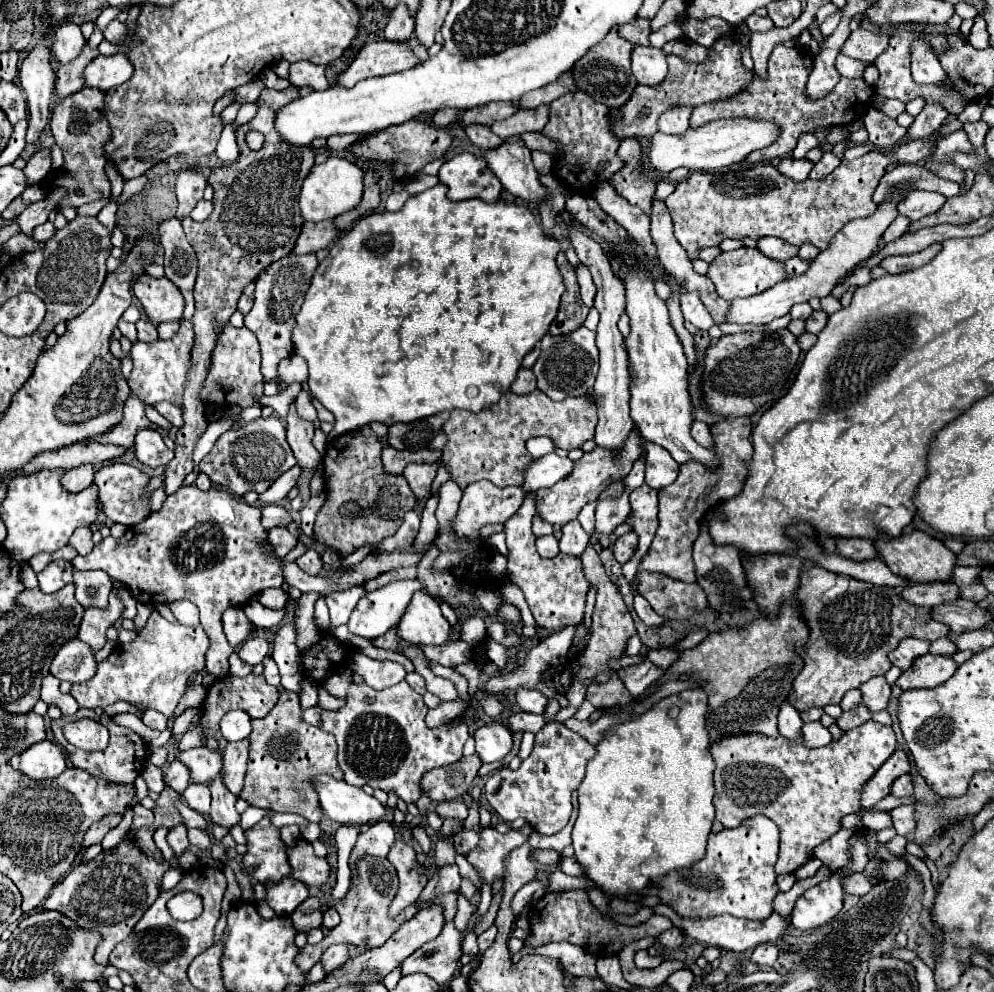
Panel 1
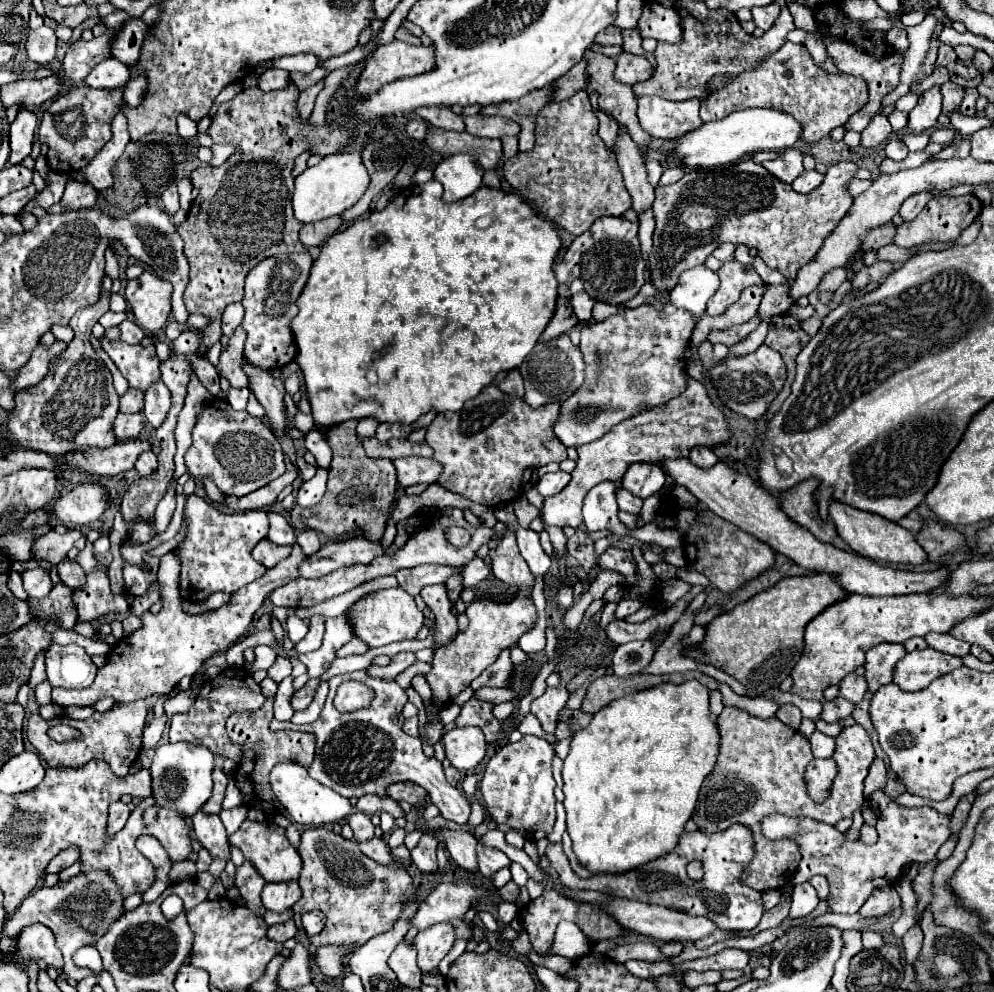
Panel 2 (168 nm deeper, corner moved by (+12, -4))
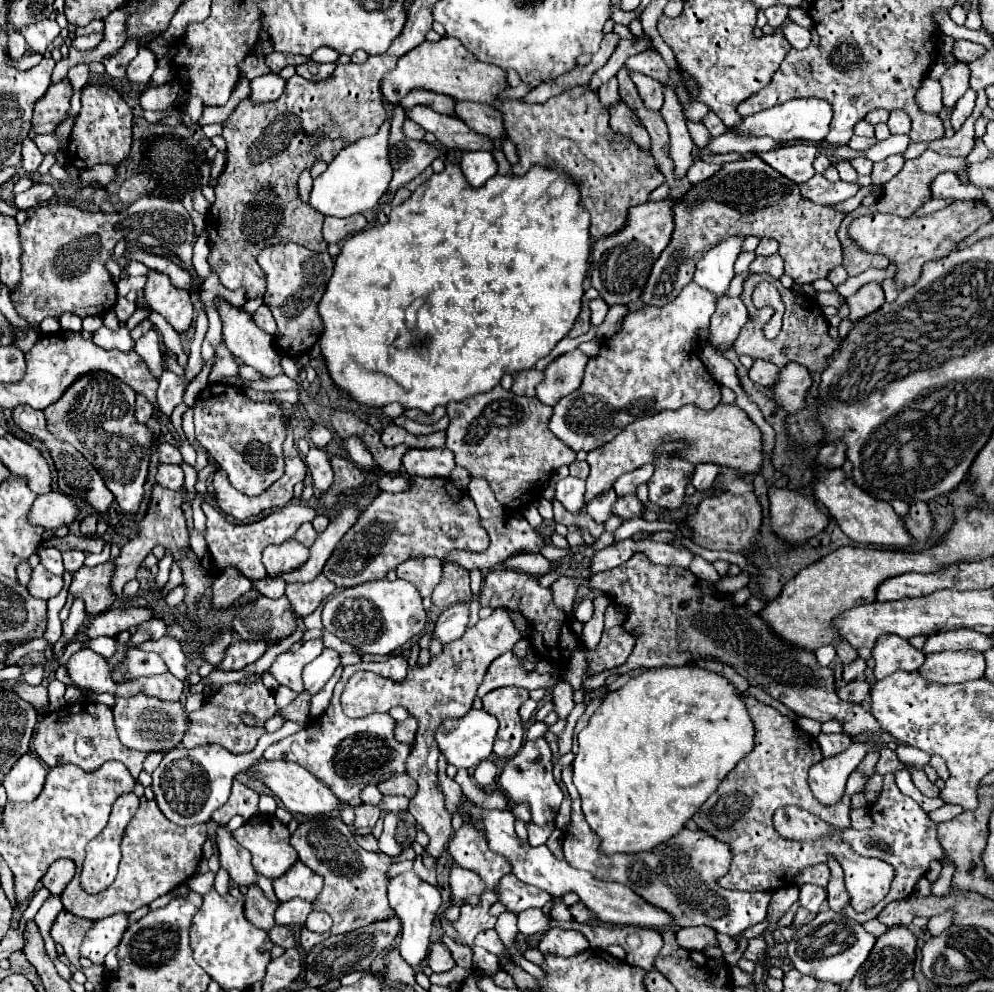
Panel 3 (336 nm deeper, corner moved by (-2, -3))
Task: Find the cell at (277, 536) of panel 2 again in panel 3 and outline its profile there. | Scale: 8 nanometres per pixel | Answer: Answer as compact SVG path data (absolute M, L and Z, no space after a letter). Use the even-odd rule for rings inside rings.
M304 523L304 525L298 529L298 533L296 533L294 539L296 539L298 543L302 543L304 547L310 547L310 545L314 545L316 537L318 537L318 533L314 531L312 523Z

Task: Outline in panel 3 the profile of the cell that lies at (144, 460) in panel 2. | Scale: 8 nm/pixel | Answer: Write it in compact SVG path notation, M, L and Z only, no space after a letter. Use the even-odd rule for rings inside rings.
M160 463L158 473L156 473L156 483L166 487L166 489L172 489L172 491L180 493L182 487L184 487L184 471L178 465Z

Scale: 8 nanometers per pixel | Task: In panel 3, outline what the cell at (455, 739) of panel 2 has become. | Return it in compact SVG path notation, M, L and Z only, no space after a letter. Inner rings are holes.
M470 709L470 713L466 713L460 719L446 719L440 723L440 727L434 731L434 739L438 743L440 753L446 757L448 765L454 767L464 767L464 769L472 769L476 767L480 761L484 761L490 753L492 753L492 745L494 745L494 735L498 731L498 721L486 713L486 711L474 711Z

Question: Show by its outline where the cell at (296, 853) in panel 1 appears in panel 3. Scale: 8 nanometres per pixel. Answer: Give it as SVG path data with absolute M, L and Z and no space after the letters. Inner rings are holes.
M256 815L252 817L250 821L246 821L240 829L232 831L232 837L242 845L246 847L250 853L252 853L252 865L254 865L254 871L264 875L264 877L270 877L270 879L276 879L280 875L286 873L286 869L290 869L296 861L298 861L298 853L292 849L290 845L290 831L286 829L286 825L282 821L278 821L274 815Z

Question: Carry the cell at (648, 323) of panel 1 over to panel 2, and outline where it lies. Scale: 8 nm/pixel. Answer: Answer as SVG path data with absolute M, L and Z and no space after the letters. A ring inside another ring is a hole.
M676 458L662 462L666 472L672 476L672 480L684 488L688 488L704 506L708 506L714 514L720 518L736 524L738 528L744 528L748 534L756 536L764 544L768 544L774 552L784 554L798 566L810 570L810 572L826 572L830 574L846 592L856 592L864 596L902 596L912 592L930 592L944 584L948 578L948 570L936 570L936 572L910 572L910 570L898 570L890 566L882 566L878 562L872 562L868 558L862 558L854 552L838 550L830 544L822 544L814 538L810 530L804 530L804 526L794 524L788 516L784 516L784 510L780 510L778 498L774 498L770 492L766 492L762 486L758 486L750 476L728 470L722 462L714 464L708 470L700 470L696 464L690 462L690 458Z

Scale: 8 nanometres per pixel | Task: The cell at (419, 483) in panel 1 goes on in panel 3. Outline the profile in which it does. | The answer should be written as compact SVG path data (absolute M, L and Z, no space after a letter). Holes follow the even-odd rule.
M446 447L438 449L410 449L402 457L408 475L418 477L448 477L454 469L454 455Z

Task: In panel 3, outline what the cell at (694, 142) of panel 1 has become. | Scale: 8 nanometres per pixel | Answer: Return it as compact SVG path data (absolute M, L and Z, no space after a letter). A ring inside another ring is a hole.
M810 97L810 99L794 99L788 103L782 103L778 107L770 107L766 111L760 111L756 115L744 117L738 127L734 127L738 133L750 135L750 137L772 137L776 141L806 141L816 143L822 141L828 135L828 125L832 119L832 105Z

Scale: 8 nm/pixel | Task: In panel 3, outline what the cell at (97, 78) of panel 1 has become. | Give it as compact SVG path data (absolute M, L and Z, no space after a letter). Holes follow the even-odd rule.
M140 47L136 59L128 65L128 81L148 83L156 69L156 55L148 47Z

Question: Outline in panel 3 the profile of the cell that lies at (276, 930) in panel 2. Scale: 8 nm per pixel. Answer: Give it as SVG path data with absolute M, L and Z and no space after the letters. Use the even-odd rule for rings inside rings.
M284 925L272 927L272 929L268 931L268 937L270 937L270 941L272 941L274 945L278 945L278 947L284 947L284 949L296 947L296 941L294 941L292 931L290 931L288 927L284 927Z

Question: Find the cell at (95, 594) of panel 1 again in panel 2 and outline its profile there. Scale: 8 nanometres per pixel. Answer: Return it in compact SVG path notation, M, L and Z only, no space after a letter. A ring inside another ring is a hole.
M68 558L62 560L58 564L58 576L60 580L70 588L70 590L78 590L84 586L84 570L76 564L76 562L70 562Z

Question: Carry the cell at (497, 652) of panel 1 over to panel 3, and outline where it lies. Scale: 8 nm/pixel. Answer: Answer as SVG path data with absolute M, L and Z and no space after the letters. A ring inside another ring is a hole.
M510 651L500 655L498 659L494 659L490 663L490 669L486 671L486 677L482 681L482 685L478 687L478 697L484 697L486 693L498 689L498 687L506 687L506 685L514 685L514 687L524 687L524 689L552 689L554 679L550 673L546 675L538 675L534 673L526 673L518 661L518 657Z

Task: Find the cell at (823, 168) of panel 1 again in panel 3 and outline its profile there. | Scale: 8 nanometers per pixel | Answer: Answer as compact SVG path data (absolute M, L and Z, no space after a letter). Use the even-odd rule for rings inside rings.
M814 175L810 181L800 185L800 191L802 191L802 197L806 197L808 201L814 201L818 205L836 205L836 203L856 195L858 185L844 183L841 180L838 183L830 183L830 181L826 181L824 175Z

